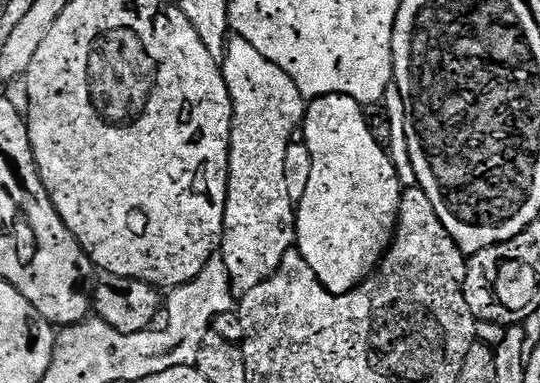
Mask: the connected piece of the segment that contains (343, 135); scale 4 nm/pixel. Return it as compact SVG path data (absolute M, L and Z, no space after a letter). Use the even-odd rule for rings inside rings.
M324 95L306 106L303 120L303 141L311 153L311 181L307 184L307 193L303 193L301 202L295 207L295 247L311 265L318 281L335 295L348 295L378 270L397 230L397 210L403 190L388 150L377 144L361 111L364 111L362 104L351 97Z

